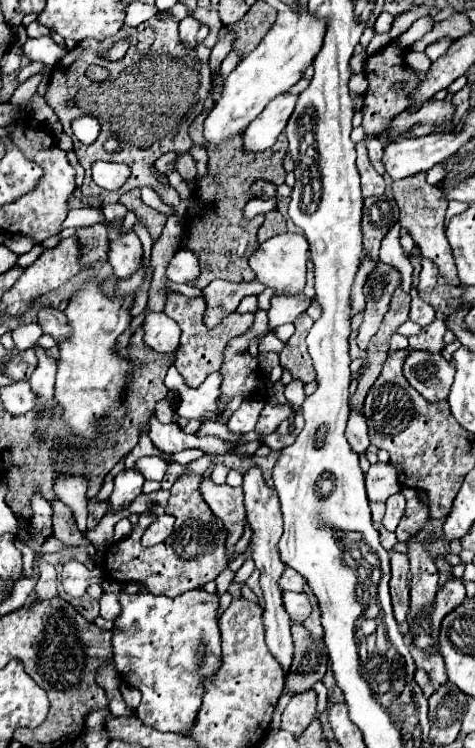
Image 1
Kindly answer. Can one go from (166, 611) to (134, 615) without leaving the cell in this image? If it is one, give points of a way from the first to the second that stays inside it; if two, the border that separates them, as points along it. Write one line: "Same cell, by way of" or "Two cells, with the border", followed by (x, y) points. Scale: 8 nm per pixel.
Same cell, by way of (142, 618)

